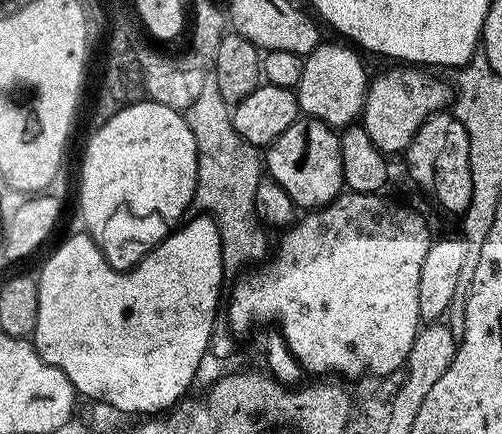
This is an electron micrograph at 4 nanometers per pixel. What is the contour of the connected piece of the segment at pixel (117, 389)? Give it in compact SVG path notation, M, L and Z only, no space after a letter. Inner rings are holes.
M196 214L192 221L181 223L179 227L165 237L163 241L131 271L116 271L108 264L107 258L100 252L100 248L88 234L72 236L48 261L38 275L38 312L34 333L36 352L48 364L53 364L66 378L70 378L72 387L81 397L89 400L102 401L116 406L123 414L130 412L148 412L144 414L160 414L173 406L179 405L189 395L188 387L196 384L198 362L208 351L208 344L212 341L212 329L218 323L216 317L216 303L220 300L220 283L226 280L222 266L222 246L218 226L210 217Z

